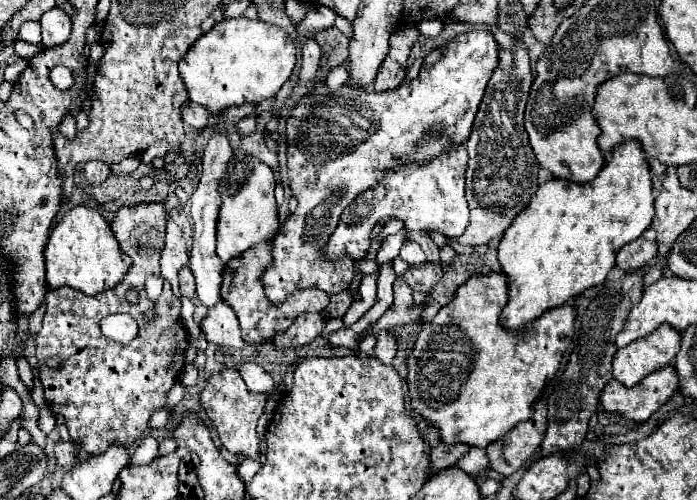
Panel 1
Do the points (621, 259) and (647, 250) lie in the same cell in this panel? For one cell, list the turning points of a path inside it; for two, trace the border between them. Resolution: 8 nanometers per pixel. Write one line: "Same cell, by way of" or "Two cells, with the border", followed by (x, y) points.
Same cell, by way of (634, 261)

